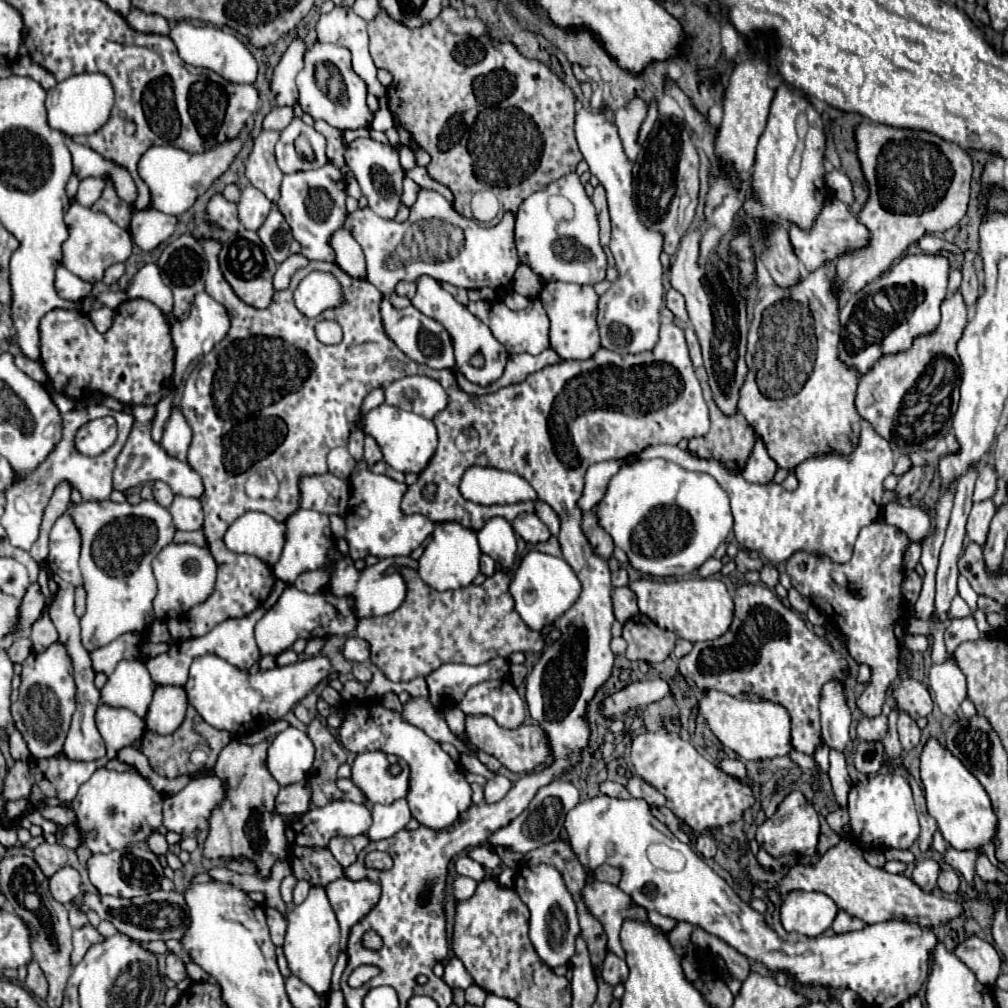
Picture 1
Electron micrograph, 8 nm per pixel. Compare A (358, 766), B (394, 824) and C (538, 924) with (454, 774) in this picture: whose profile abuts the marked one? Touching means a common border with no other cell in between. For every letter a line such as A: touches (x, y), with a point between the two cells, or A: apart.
A: touches (392, 755)
B: touches (408, 807)
C: apart

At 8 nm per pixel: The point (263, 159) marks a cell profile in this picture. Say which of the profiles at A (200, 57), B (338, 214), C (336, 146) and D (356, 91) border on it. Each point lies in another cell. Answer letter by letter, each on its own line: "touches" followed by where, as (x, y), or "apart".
A: apart
B: touches (278, 188)
C: apart
D: apart

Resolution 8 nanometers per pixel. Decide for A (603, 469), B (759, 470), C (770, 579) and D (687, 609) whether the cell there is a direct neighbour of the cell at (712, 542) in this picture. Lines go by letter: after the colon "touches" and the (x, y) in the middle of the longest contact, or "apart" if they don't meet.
A: touches (608, 483)
B: apart
C: apart
D: touches (652, 577)

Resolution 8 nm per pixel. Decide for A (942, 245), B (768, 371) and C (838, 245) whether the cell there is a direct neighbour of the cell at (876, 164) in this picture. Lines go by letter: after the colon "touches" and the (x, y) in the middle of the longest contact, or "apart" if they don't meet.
A: touches (925, 234)
B: touches (835, 283)
C: touches (861, 247)

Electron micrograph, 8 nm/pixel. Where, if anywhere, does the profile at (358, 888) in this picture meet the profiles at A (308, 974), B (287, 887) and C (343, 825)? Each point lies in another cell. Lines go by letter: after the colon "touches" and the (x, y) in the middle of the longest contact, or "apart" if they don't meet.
A: touches (335, 916)
B: apart
C: apart

